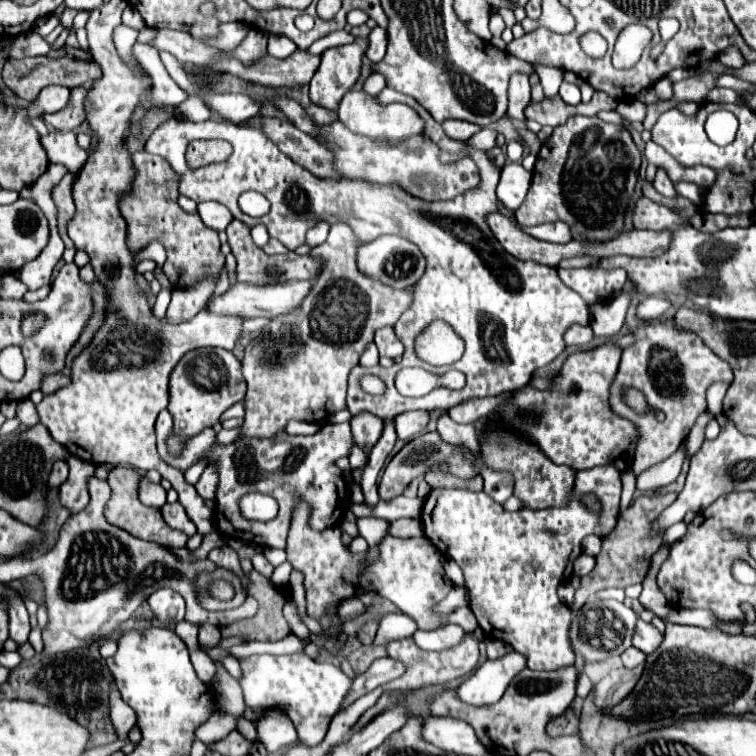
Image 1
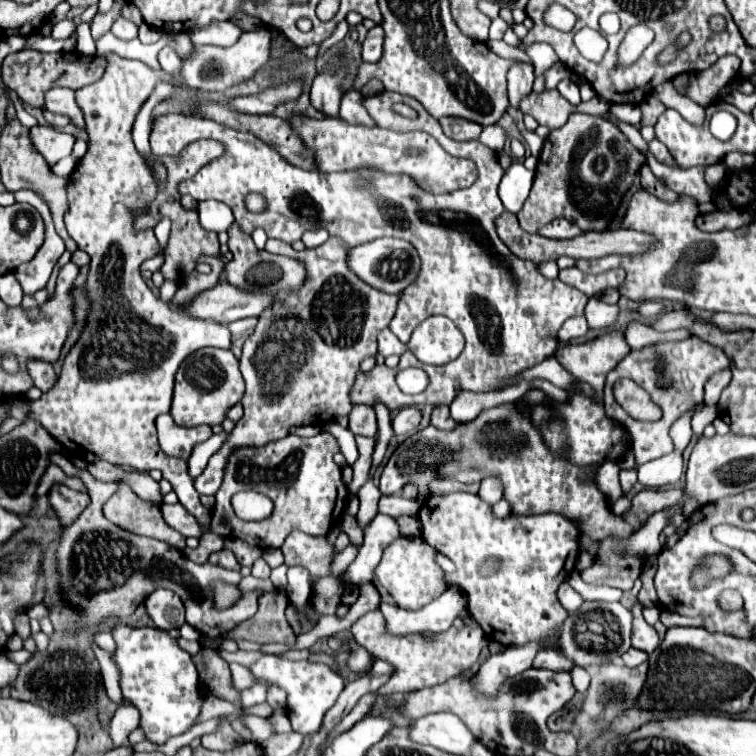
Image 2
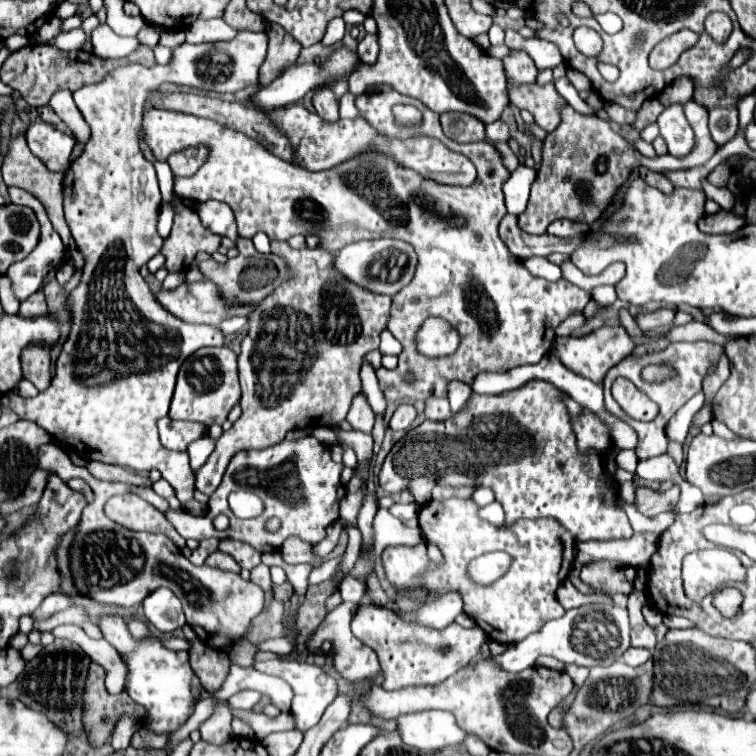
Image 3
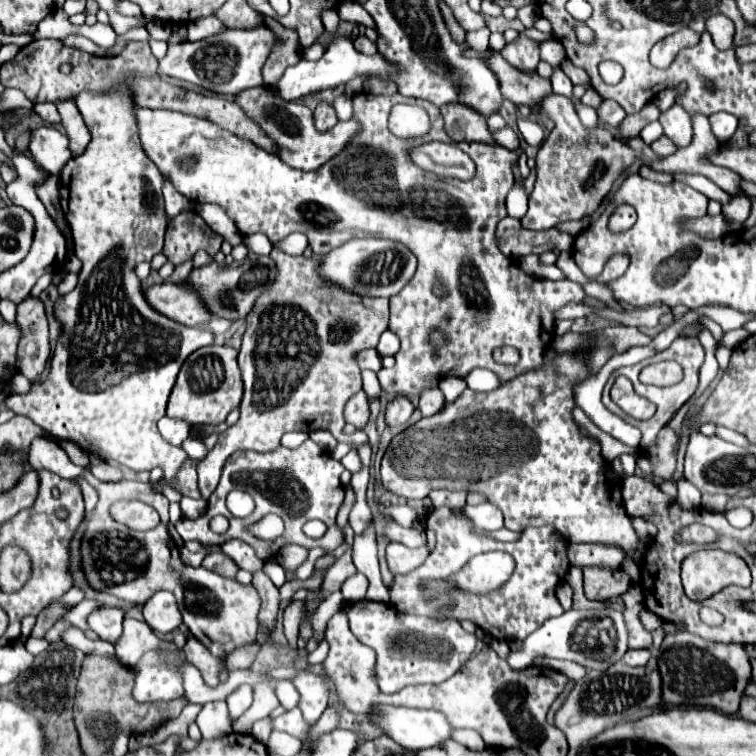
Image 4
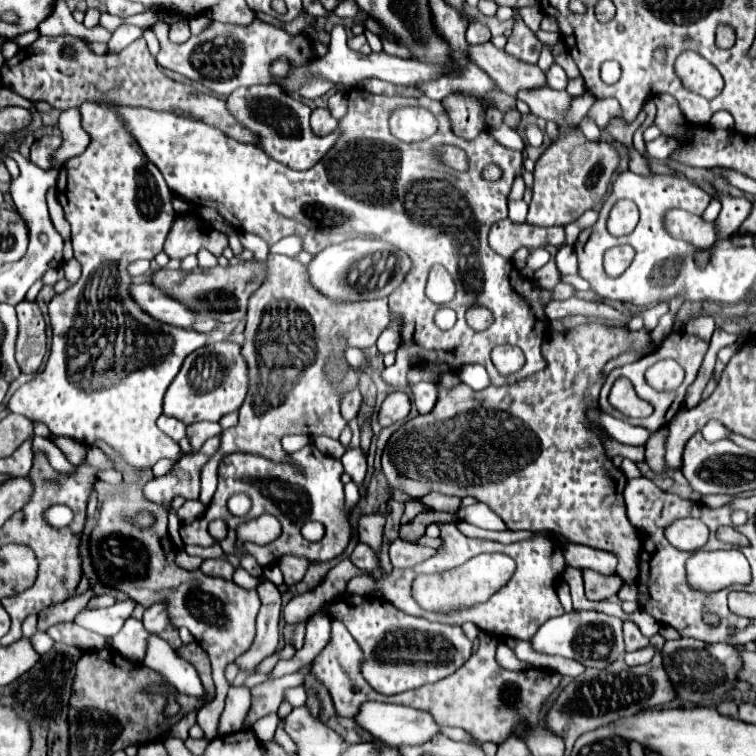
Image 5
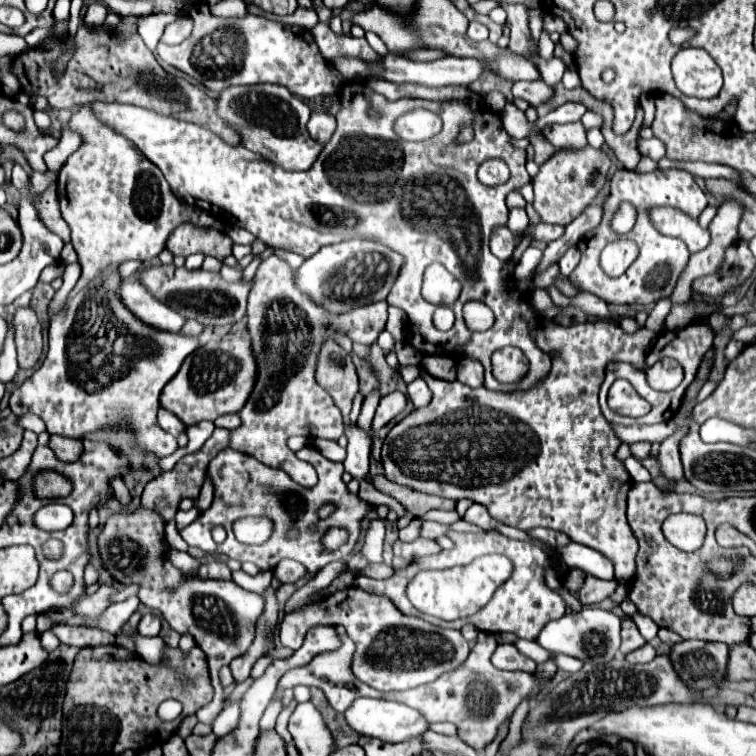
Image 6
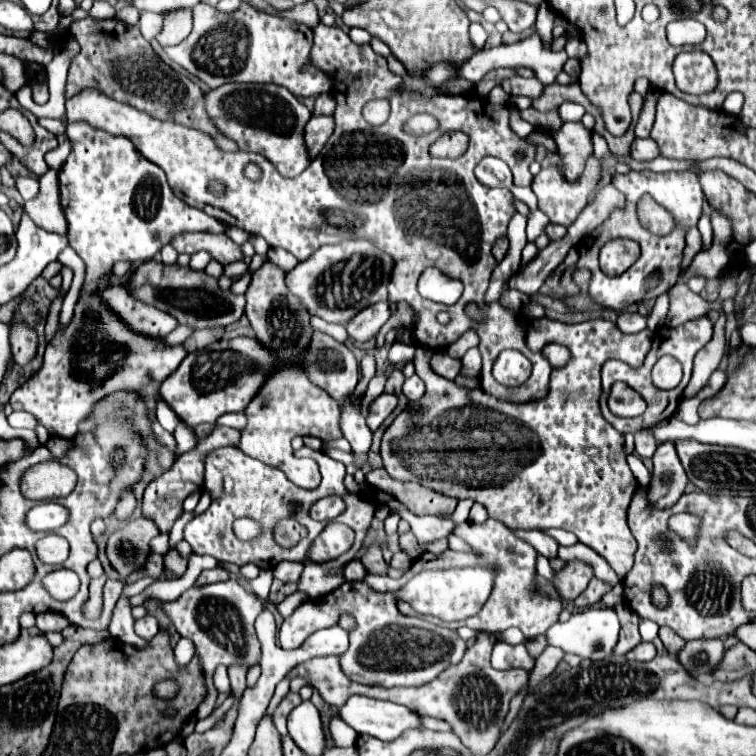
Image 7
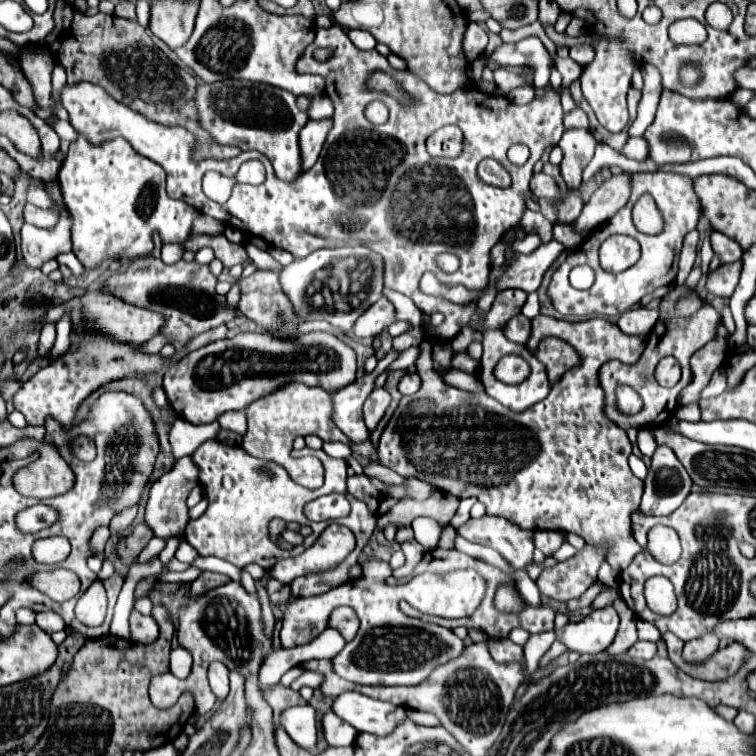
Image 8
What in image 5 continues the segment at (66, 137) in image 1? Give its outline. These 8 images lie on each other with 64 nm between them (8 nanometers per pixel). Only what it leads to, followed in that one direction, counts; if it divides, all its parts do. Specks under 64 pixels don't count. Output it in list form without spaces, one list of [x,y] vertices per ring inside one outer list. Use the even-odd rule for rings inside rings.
[[[50,134],[42,136],[42,139],[36,140],[30,147],[30,160],[36,166],[48,170],[50,168],[50,156],[60,146],[60,142],[62,142],[60,136],[50,136]]]

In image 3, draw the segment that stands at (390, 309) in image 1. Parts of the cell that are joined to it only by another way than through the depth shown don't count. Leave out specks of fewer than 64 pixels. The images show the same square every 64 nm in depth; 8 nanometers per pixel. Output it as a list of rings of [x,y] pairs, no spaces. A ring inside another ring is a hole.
[[[272,242],[272,254],[280,256],[288,264],[288,280],[276,288],[264,302],[256,304],[256,312],[248,316],[250,330],[242,340],[242,352],[238,356],[240,384],[242,384],[242,416],[232,424],[228,432],[224,432],[216,440],[214,452],[208,456],[206,464],[196,472],[196,488],[210,496],[220,478],[234,456],[240,450],[262,450],[272,444],[284,440],[288,430],[296,428],[316,428],[316,426],[332,426],[338,428],[339,440],[351,447],[358,458],[358,466],[371,461],[373,455],[373,438],[366,433],[342,432],[340,424],[346,418],[352,398],[360,392],[360,366],[362,356],[374,348],[378,348],[380,332],[386,328],[390,318],[390,296],[372,294],[344,276],[334,272],[332,256],[322,248],[304,248],[292,250],[286,242]]]

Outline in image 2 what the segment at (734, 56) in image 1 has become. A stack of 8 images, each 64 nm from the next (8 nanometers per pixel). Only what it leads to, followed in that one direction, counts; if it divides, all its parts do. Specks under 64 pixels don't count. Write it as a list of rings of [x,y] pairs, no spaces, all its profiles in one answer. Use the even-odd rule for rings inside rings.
[[[724,56],[710,70],[690,74],[688,96],[694,102],[698,102],[700,106],[712,104],[718,98],[720,90],[734,80],[738,68],[740,68],[740,58],[738,56]]]

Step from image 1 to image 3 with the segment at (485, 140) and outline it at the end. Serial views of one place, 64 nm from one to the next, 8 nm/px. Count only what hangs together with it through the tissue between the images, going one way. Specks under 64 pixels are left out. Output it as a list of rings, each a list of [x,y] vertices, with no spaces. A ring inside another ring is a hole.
[[[496,120],[496,124],[488,124],[486,136],[488,136],[488,140],[492,140],[492,142],[506,142],[506,140],[510,138],[510,134],[508,134],[508,124],[502,122],[502,120]]]

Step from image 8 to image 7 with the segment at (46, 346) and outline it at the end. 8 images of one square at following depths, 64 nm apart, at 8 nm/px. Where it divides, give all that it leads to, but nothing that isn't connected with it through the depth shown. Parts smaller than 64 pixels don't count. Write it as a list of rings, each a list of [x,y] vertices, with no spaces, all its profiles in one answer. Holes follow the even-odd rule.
[[[56,298],[56,300],[54,300],[54,304],[52,304],[52,310],[50,310],[50,314],[48,314],[48,320],[46,320],[46,342],[50,342],[52,334],[58,330],[60,306],[62,306],[62,298]]]

